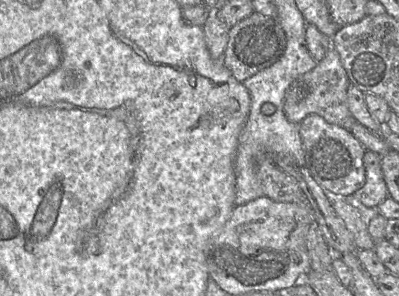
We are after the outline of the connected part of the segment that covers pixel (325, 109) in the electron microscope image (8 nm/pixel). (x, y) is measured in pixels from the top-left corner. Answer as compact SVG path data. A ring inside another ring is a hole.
M330 48L325 57L311 71L299 76L288 88L284 102L286 118L293 123L300 123L306 116L317 114L328 123L350 131L356 121L347 103L347 90L350 84L338 52Z

